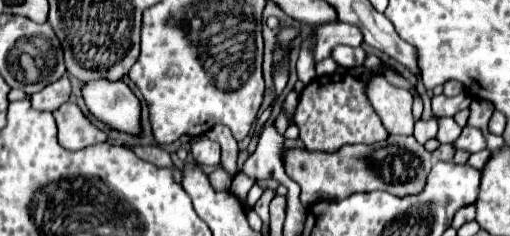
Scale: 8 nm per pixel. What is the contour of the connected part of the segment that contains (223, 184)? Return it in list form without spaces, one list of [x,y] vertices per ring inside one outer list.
[[[216,168],[214,172],[210,172],[208,174],[208,180],[210,180],[210,184],[212,184],[212,188],[216,190],[216,192],[226,192],[226,190],[230,190],[230,176],[228,176],[228,172],[224,172],[222,168]]]

